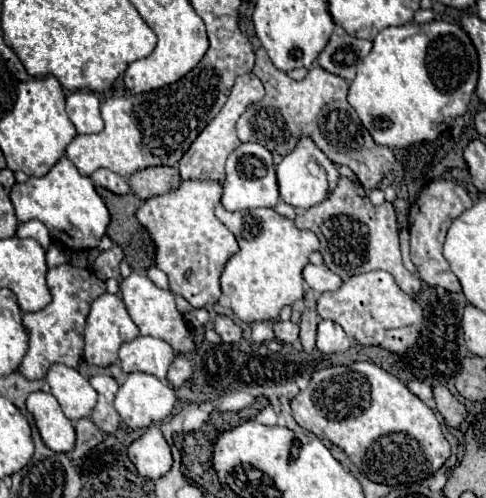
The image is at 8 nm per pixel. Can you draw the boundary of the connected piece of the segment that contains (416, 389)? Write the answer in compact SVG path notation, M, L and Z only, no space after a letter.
M412 380L412 382L408 382L408 388L410 388L420 400L424 400L424 402L432 398L432 386L424 384L422 380Z

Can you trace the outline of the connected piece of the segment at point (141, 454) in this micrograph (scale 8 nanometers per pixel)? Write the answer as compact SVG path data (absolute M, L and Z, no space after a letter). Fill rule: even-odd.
M150 426L136 442L132 442L128 456L138 474L150 480L162 478L172 468L172 452L158 426Z

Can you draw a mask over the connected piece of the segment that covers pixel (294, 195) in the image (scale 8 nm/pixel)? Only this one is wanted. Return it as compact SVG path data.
M300 136L296 142L296 148L288 152L282 162L276 166L278 174L278 186L280 186L280 198L294 206L294 208L310 208L328 198L328 194L334 190L334 186L340 180L340 174L336 170L336 164L328 160L328 156L314 144L312 138Z

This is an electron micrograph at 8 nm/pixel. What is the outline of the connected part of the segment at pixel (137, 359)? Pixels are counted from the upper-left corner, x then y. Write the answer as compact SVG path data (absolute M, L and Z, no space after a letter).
M138 336L120 348L124 372L146 372L166 382L166 370L174 360L174 350L168 342L152 336Z

